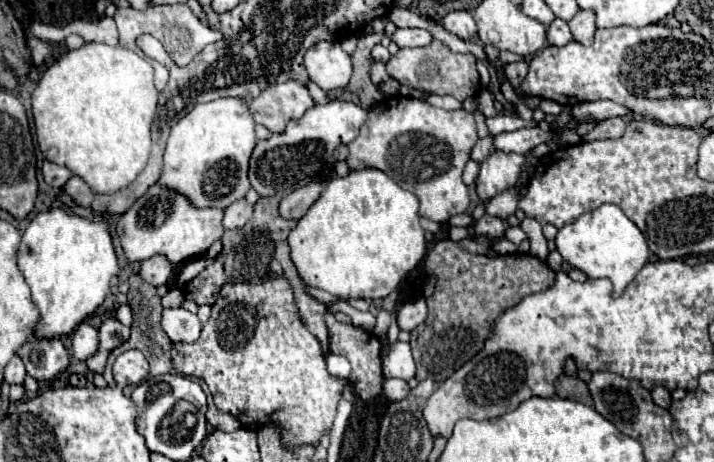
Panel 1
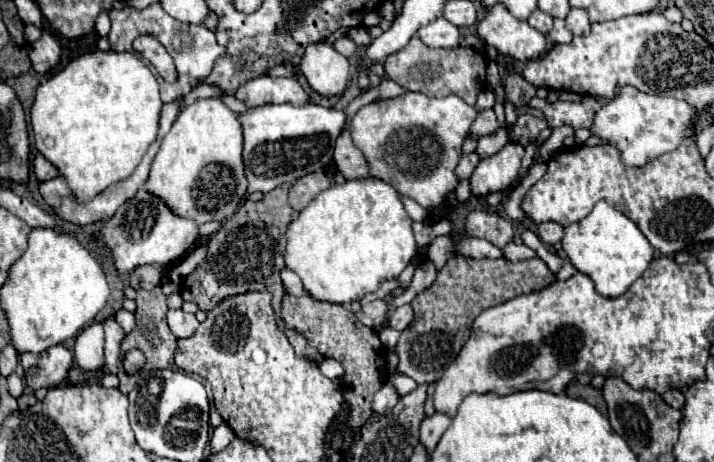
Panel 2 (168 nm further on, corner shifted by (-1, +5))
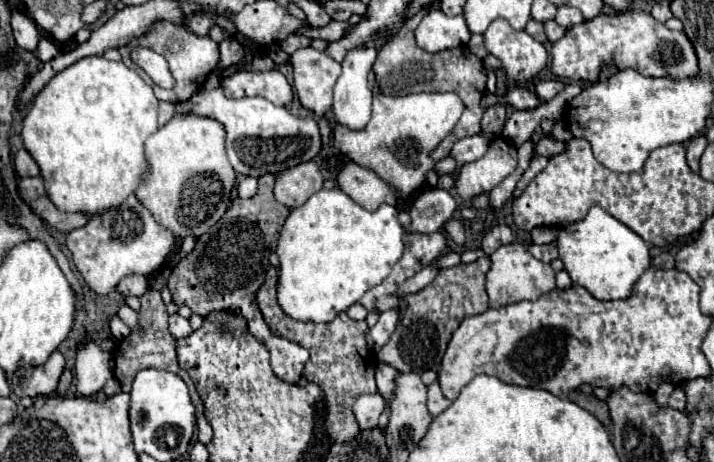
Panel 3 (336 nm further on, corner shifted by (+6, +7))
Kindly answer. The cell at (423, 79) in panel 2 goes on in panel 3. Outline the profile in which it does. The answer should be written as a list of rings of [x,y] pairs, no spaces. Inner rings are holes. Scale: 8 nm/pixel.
[[[436,1],[436,3],[428,5],[428,7],[422,7],[412,17],[406,17],[406,21],[398,29],[398,33],[394,33],[392,39],[386,41],[380,47],[372,69],[376,73],[376,81],[378,81],[380,93],[384,93],[384,95],[398,97],[398,95],[410,95],[410,93],[444,93],[444,91],[452,91],[464,101],[466,111],[470,113],[470,117],[468,119],[460,119],[456,123],[456,127],[452,129],[452,133],[448,133],[444,137],[444,141],[432,151],[434,159],[444,159],[444,157],[450,155],[450,149],[452,149],[452,145],[458,139],[464,139],[464,137],[480,133],[480,115],[484,113],[480,101],[482,101],[482,95],[486,91],[486,71],[484,71],[482,61],[474,53],[470,53],[468,47],[448,49],[448,51],[440,51],[440,53],[420,51],[420,47],[416,47],[416,43],[414,43],[416,23],[420,23],[420,19],[424,17],[422,13],[428,13],[430,9],[438,9],[438,7],[440,7],[440,1]]]

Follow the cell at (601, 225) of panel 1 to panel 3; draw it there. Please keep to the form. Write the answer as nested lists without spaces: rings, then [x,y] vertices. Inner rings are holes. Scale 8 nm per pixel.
[[[592,207],[582,221],[560,229],[558,251],[572,281],[600,301],[628,299],[634,283],[650,267],[650,251],[644,239],[600,207]]]

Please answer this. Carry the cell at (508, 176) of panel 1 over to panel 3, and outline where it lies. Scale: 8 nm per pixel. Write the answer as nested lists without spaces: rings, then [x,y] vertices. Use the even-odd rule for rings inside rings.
[[[502,137],[494,139],[484,157],[460,167],[454,187],[458,195],[468,201],[480,193],[492,191],[504,177],[514,173],[516,165],[518,161],[512,155],[512,145]],[[500,145],[504,145],[504,149]]]

